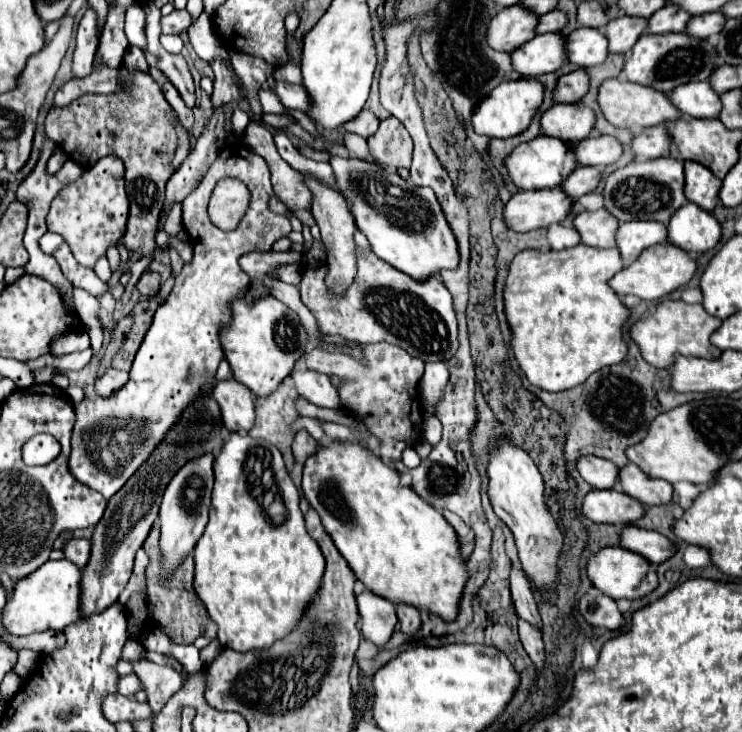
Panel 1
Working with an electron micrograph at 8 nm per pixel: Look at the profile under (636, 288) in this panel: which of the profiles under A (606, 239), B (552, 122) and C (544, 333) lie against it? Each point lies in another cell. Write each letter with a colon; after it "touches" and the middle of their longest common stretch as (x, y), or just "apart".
A: apart
B: apart
C: touches (610, 287)

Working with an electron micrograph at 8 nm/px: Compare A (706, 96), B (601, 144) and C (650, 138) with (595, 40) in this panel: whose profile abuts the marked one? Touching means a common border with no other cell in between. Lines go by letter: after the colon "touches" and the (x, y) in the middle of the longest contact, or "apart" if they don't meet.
A: apart
B: apart
C: apart

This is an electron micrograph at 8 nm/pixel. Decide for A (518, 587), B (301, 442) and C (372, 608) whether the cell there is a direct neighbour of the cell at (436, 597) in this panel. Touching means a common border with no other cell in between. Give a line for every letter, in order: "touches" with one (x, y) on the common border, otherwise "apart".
A: apart
B: touches (310, 455)
C: touches (380, 595)

